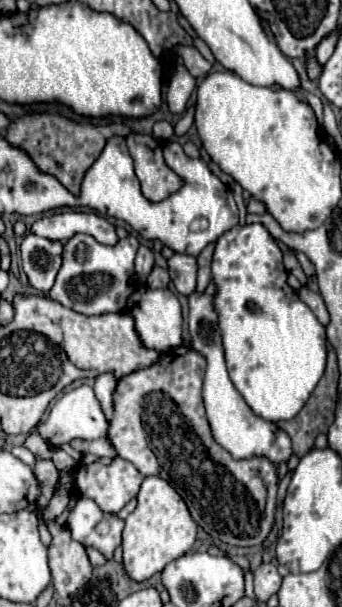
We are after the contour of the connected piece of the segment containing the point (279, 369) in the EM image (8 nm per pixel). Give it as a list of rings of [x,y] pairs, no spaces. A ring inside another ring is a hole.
[[[258,223],[244,227],[236,225],[216,241],[212,261],[212,281],[218,287],[214,303],[220,315],[228,373],[234,387],[250,405],[254,415],[274,423],[294,419],[300,413],[310,393],[314,391],[316,383],[324,375],[326,367],[324,325],[314,317],[312,309],[296,297],[296,291],[286,283],[286,275],[288,273],[282,265],[280,247],[270,237],[270,233]]]

